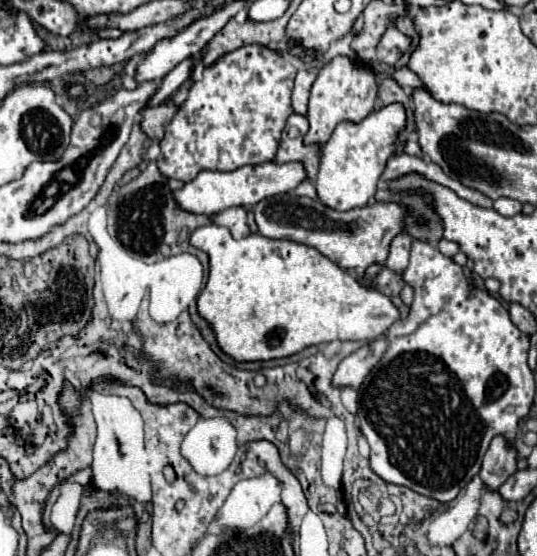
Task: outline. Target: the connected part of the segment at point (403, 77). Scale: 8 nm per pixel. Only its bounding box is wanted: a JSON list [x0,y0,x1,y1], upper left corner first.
[393,69,429,91]

